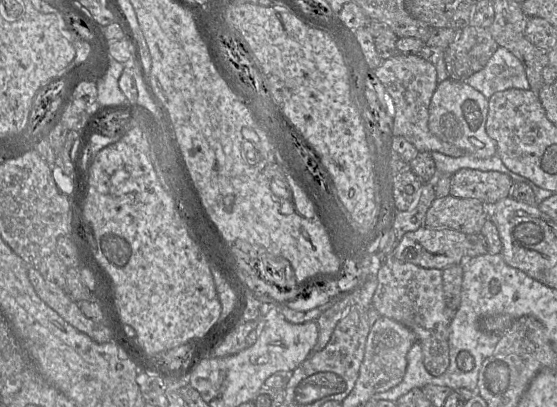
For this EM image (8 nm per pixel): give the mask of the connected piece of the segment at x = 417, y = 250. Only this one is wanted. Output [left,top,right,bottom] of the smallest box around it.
[393,225,467,270]

